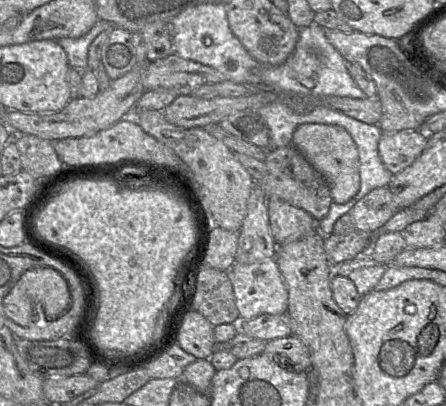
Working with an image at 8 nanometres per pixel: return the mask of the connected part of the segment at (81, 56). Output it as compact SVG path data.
M98 20L91 30L79 38L60 38L56 40L67 54L70 67L85 71L87 69L88 48L92 41L113 23L106 20Z

